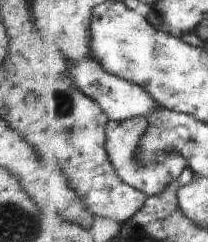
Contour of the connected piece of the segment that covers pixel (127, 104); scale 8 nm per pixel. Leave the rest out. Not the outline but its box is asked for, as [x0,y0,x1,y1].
[71,58,160,122]

